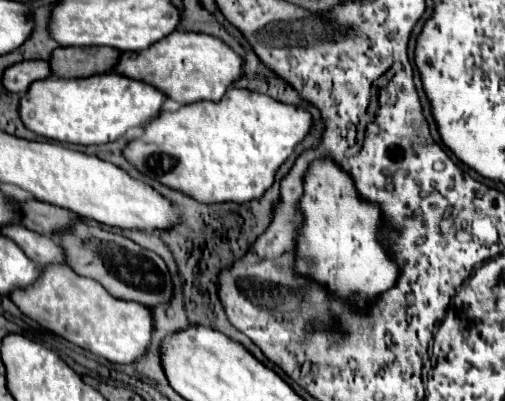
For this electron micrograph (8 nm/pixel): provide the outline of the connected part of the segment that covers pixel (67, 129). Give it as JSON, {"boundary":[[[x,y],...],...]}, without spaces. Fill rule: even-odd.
{"boundary":[[[104,72],[100,76],[88,76],[80,80],[50,76],[48,80],[36,80],[36,84],[32,84],[32,88],[28,88],[28,92],[20,98],[20,118],[24,120],[24,126],[28,130],[44,138],[52,138],[68,144],[104,144],[104,142],[116,140],[128,128],[142,126],[144,122],[154,118],[160,112],[162,102],[164,102],[164,96],[154,86],[148,86],[140,80],[126,78],[116,72],[110,72],[110,74]]]}

